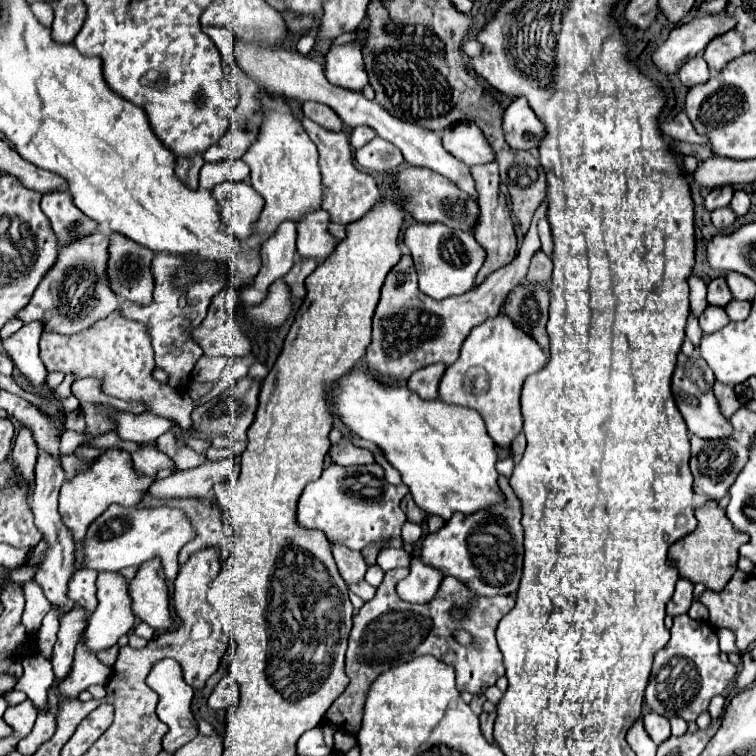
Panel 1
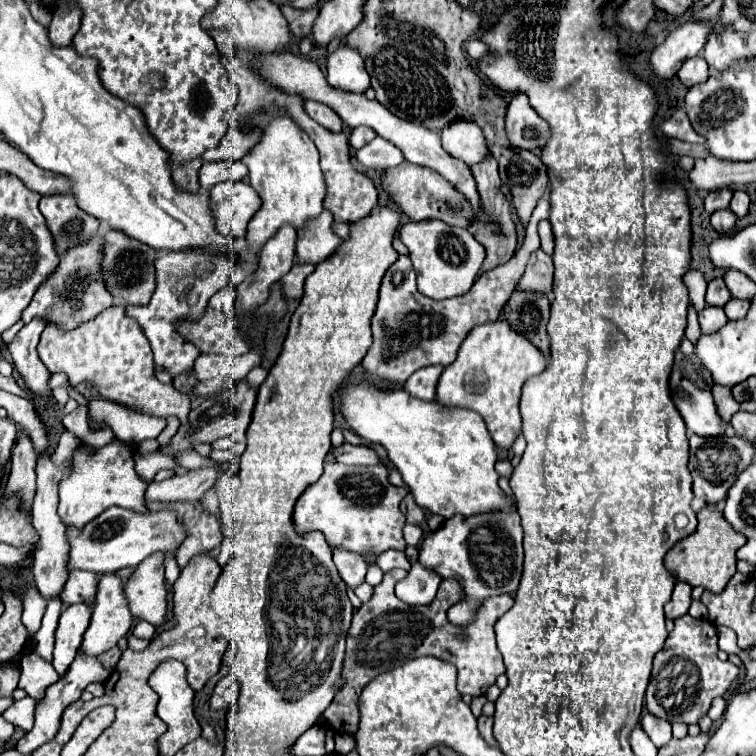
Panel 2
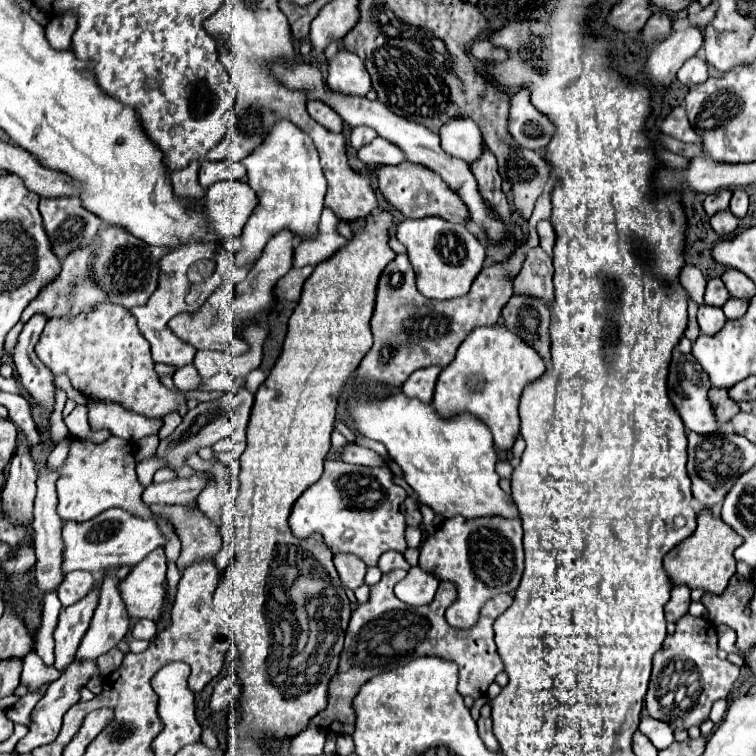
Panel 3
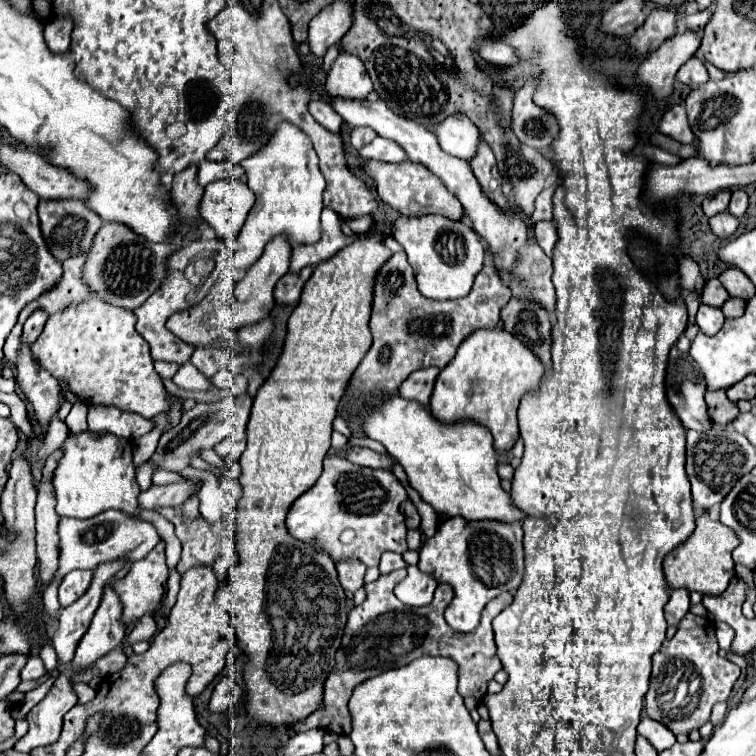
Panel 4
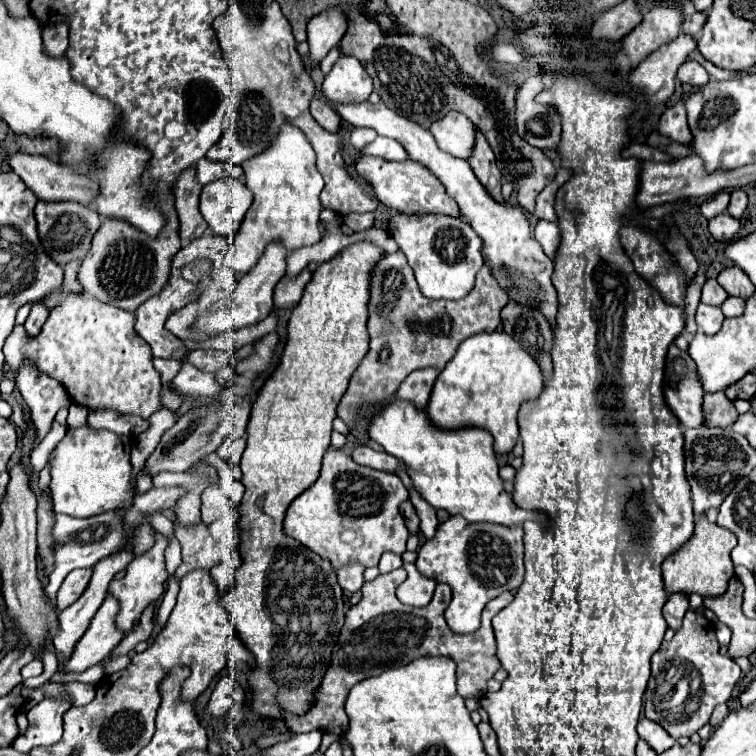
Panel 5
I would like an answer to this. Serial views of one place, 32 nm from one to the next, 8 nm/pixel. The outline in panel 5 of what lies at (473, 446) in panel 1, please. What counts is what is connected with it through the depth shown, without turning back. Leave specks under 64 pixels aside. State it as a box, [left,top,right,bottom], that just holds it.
[368,400,548,526]

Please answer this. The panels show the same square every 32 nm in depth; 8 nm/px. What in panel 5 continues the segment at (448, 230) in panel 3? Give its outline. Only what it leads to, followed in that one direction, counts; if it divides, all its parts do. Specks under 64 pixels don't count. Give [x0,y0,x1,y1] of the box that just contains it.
[388,214,482,300]

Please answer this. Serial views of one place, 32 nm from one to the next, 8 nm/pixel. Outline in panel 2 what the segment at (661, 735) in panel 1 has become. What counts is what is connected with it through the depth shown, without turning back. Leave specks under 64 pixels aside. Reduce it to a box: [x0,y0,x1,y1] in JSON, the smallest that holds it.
[640,714,672,748]

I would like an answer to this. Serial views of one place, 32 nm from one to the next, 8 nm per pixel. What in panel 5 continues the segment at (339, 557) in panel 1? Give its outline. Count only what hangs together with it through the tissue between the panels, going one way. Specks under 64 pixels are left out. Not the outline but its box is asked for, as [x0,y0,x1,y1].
[338,564,364,592]

